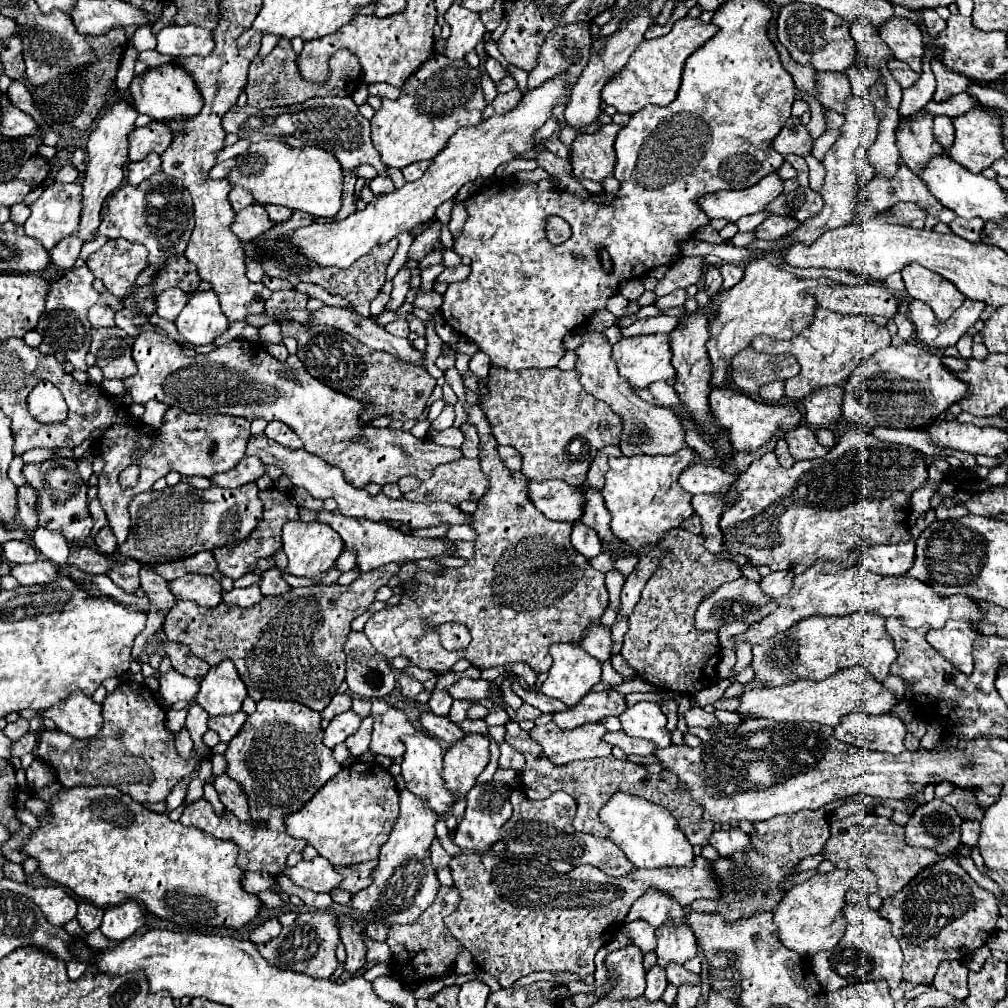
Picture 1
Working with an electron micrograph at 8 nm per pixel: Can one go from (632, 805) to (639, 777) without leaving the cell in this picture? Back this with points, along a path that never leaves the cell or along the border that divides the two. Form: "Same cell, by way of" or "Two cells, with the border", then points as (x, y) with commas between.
Two cells, with the border (605, 806), (605, 803), (616, 792), (640, 796), (640, 798), (645, 798), (661, 806)

